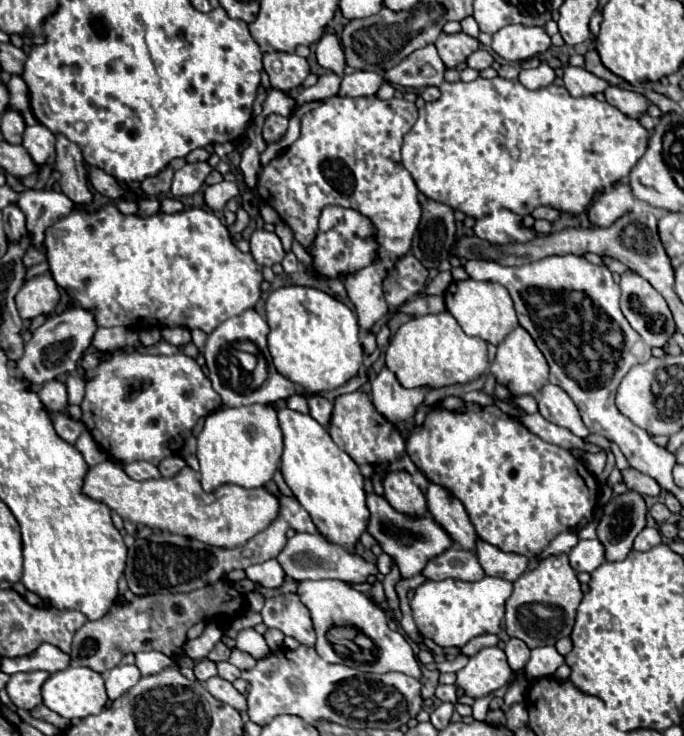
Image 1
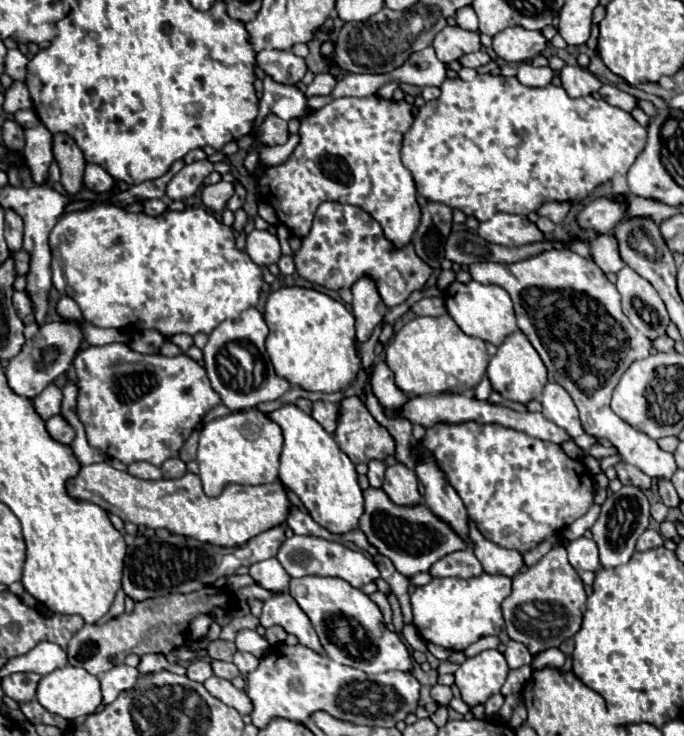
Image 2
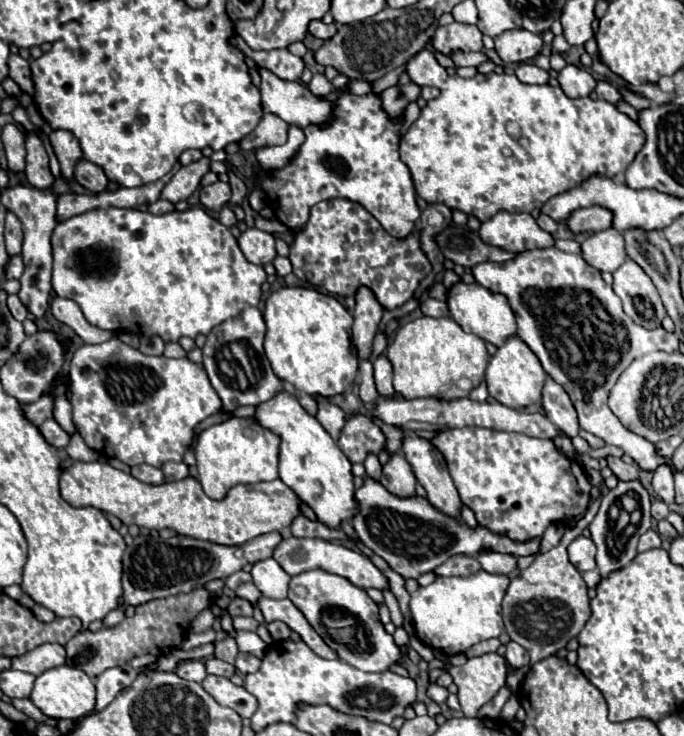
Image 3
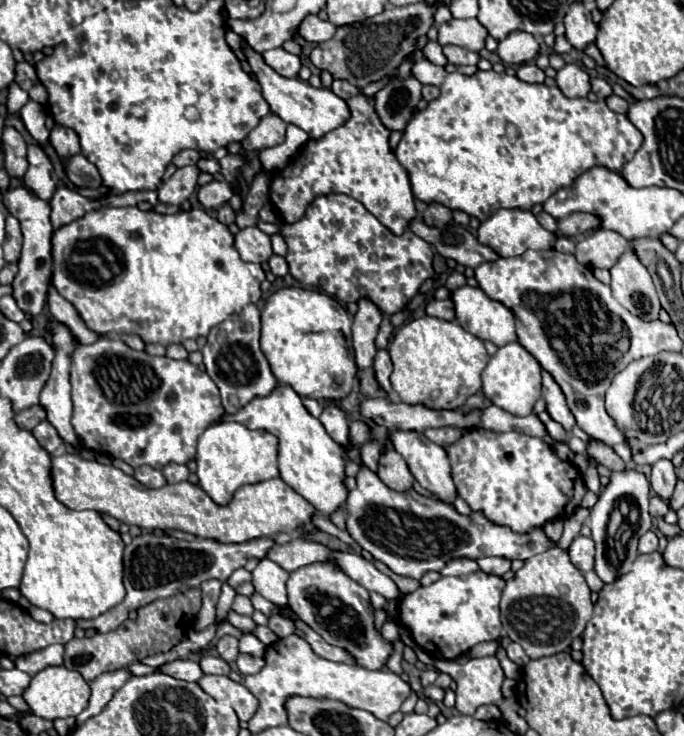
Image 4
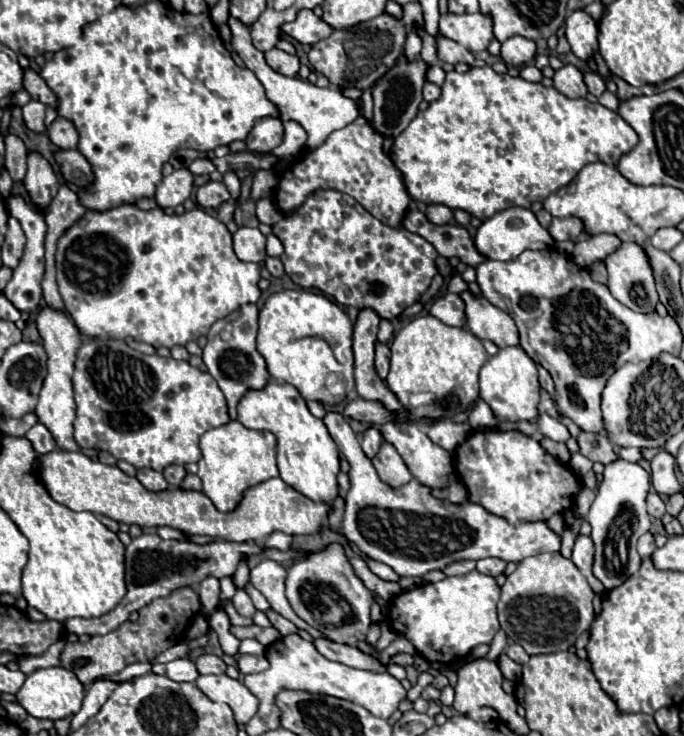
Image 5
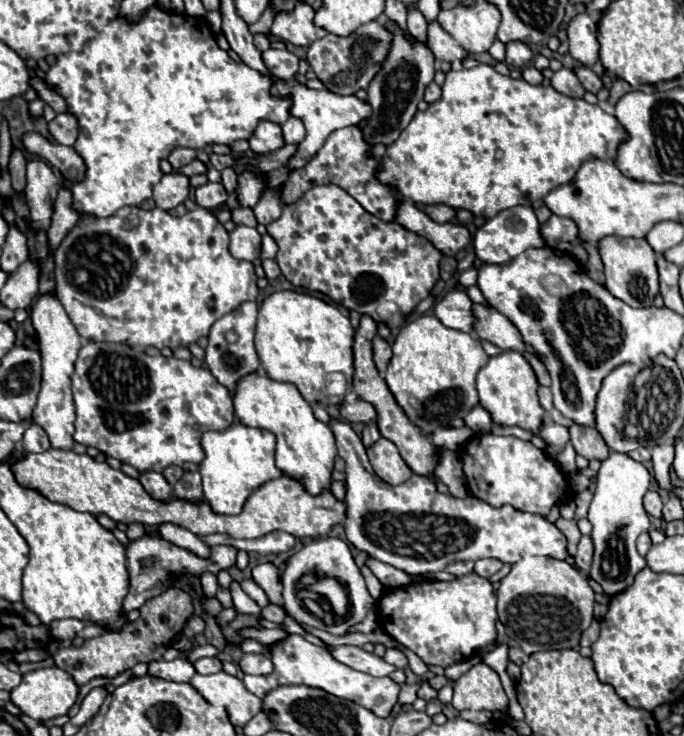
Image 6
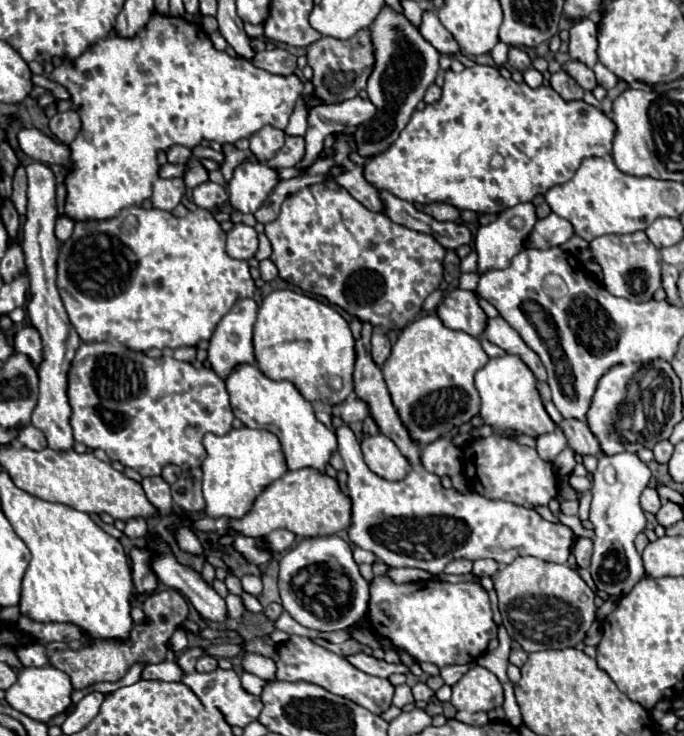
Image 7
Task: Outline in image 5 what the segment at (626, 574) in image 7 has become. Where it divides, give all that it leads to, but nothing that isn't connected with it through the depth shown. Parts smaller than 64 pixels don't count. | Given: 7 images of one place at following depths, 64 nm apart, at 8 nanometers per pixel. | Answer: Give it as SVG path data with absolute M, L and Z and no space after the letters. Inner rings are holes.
M618 458L616 462L606 466L604 480L598 486L596 500L586 516L586 520L592 526L592 540L596 546L594 576L606 586L606 590L620 586L628 576L632 576L640 568L642 558L636 552L636 542L652 526L650 516L646 512L648 492L650 492L650 476L642 470L640 464L632 464ZM646 518L648 518L648 524L646 524ZM642 520L644 524L640 524ZM636 526L640 526L640 532L636 532Z

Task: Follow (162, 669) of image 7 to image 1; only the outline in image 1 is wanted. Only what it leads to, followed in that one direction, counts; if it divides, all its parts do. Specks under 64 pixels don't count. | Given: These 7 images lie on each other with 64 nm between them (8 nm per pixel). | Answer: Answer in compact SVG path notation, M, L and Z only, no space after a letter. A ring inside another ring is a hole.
M210 660L196 662L196 666L194 666L194 674L196 674L196 678L198 678L200 682L206 682L208 678L212 678L212 676L218 674L218 672L216 672L216 664L210 662Z

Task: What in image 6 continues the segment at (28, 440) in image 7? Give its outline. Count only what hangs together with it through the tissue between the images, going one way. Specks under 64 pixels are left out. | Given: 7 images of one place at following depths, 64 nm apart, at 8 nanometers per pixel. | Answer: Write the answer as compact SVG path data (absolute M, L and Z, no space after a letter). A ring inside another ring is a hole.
M32 424L26 432L24 432L24 438L22 438L22 446L26 452L46 452L50 450L50 440L44 432L44 428L40 428L38 424Z

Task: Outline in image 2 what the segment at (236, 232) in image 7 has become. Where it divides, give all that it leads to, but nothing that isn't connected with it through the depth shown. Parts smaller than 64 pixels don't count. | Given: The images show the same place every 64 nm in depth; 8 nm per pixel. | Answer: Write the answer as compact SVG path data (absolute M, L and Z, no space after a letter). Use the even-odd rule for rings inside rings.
M252 230L246 236L246 252L258 266L276 264L282 256L278 238L268 230Z

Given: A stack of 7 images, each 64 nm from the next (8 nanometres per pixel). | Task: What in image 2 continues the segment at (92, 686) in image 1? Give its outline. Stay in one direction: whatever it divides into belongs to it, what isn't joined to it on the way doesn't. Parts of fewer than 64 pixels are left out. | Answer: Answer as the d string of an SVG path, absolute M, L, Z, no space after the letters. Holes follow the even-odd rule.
M64 666L60 670L54 670L46 676L42 676L36 692L36 700L52 714L58 714L68 720L76 720L80 716L88 716L92 712L98 712L102 706L102 692L100 692L100 680L92 676L84 668L76 666Z

